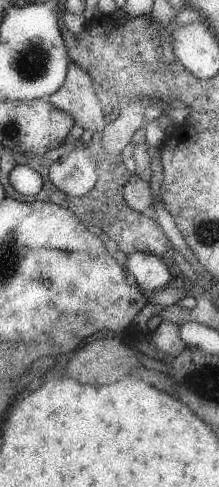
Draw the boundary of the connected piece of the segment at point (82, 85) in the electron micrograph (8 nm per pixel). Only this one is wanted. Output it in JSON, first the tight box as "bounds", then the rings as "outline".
{"bounds":[49,60,107,132],"outline":[[[72,60],[67,83],[49,98],[57,107],[74,114],[77,122],[94,132],[107,129],[104,105],[100,102],[92,76],[78,62]]]}

